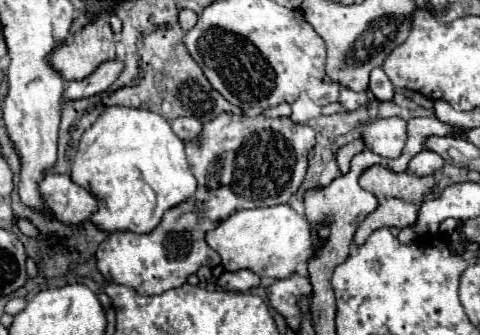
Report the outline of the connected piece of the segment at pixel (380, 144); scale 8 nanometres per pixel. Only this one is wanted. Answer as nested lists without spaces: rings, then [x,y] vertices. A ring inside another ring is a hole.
[[[384,118],[364,124],[362,140],[366,146],[384,158],[398,158],[406,144],[406,120]]]

